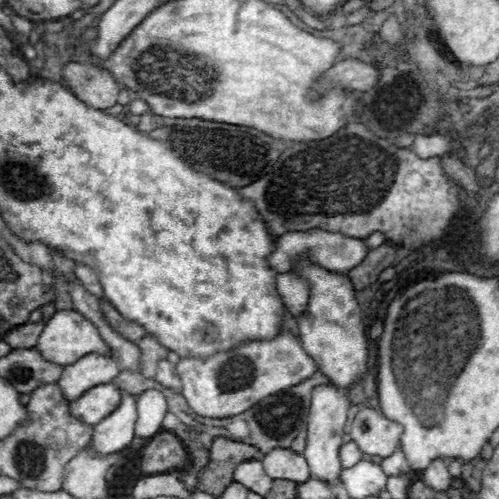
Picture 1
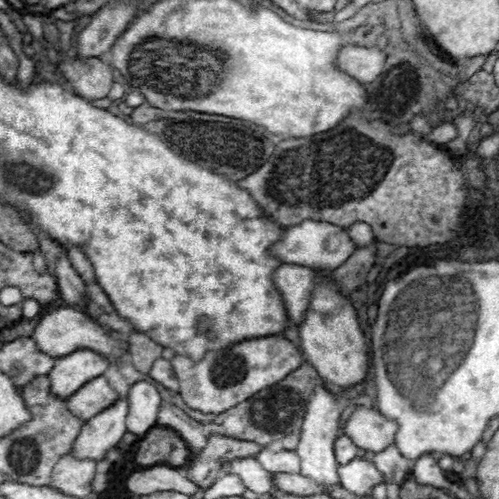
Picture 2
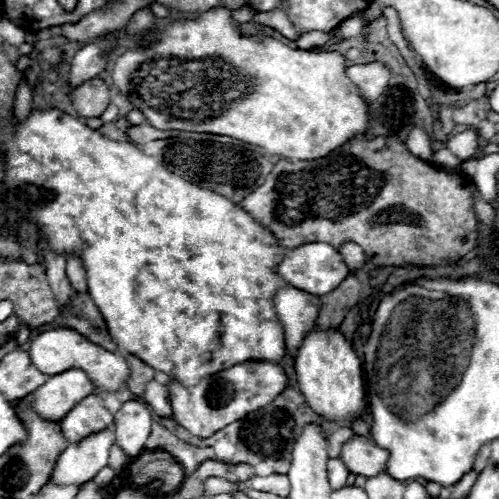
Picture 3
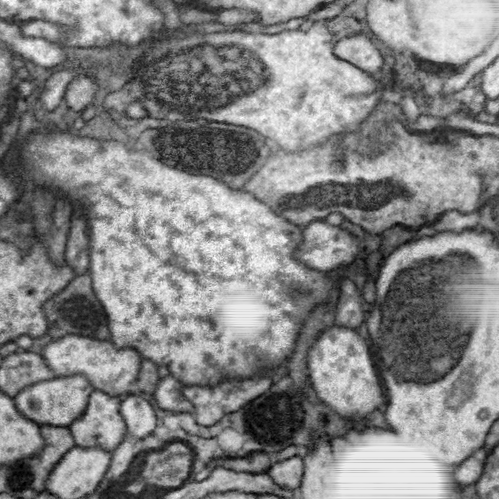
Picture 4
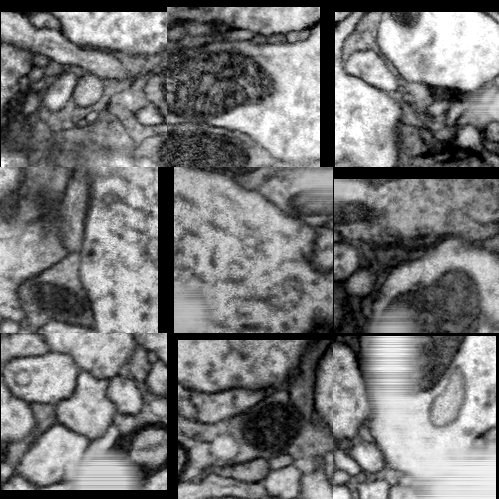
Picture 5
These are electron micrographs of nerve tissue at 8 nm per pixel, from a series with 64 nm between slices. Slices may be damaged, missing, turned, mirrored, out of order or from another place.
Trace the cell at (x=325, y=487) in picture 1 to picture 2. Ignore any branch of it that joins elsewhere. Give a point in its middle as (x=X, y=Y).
(x=303, y=485)

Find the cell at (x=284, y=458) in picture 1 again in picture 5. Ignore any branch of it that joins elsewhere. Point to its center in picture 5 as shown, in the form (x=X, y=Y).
(x=284, y=483)

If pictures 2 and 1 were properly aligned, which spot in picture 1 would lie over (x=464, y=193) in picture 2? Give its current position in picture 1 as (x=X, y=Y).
(x=472, y=200)

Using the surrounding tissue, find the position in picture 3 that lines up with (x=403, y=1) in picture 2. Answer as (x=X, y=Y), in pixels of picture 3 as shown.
(x=401, y=25)

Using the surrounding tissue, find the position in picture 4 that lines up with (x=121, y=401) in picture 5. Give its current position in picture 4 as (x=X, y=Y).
(x=135, y=420)

